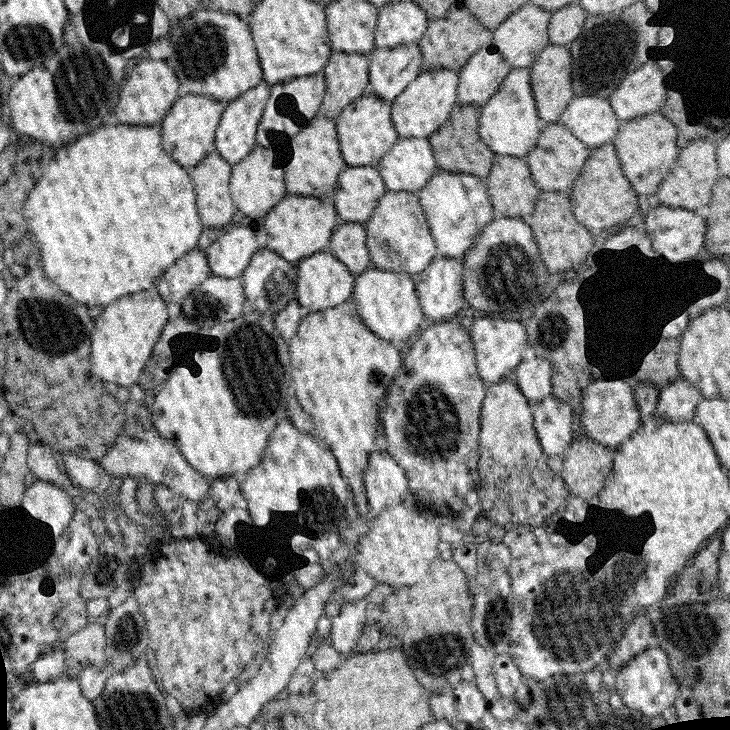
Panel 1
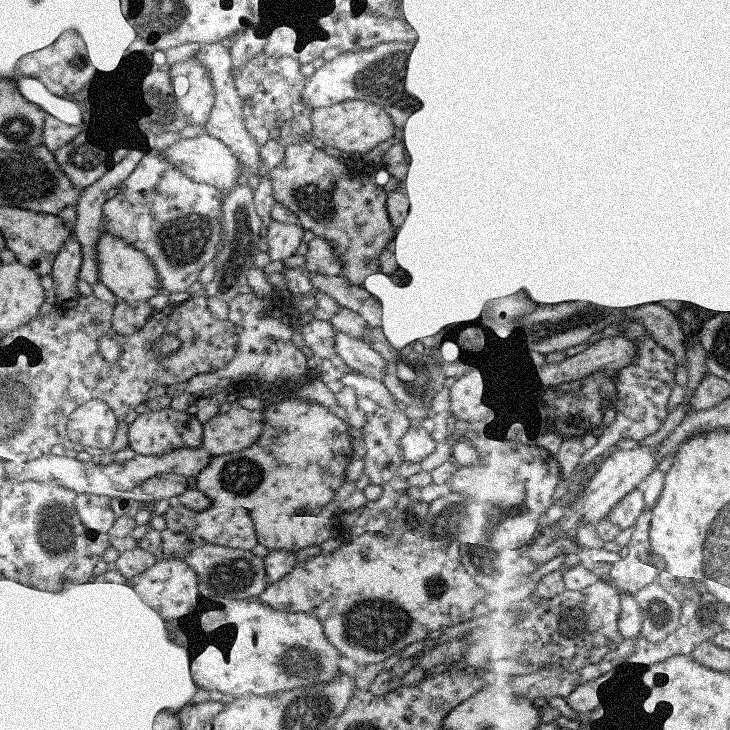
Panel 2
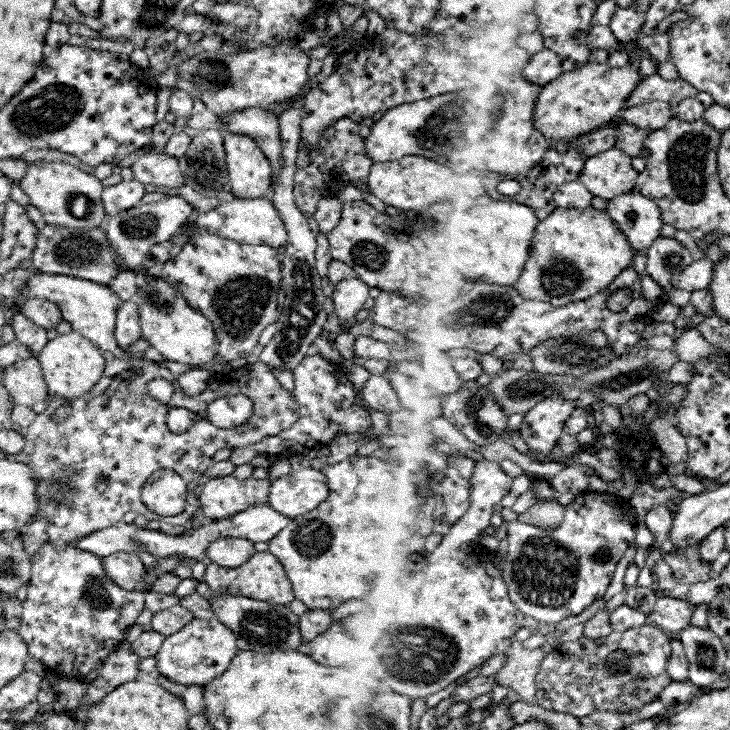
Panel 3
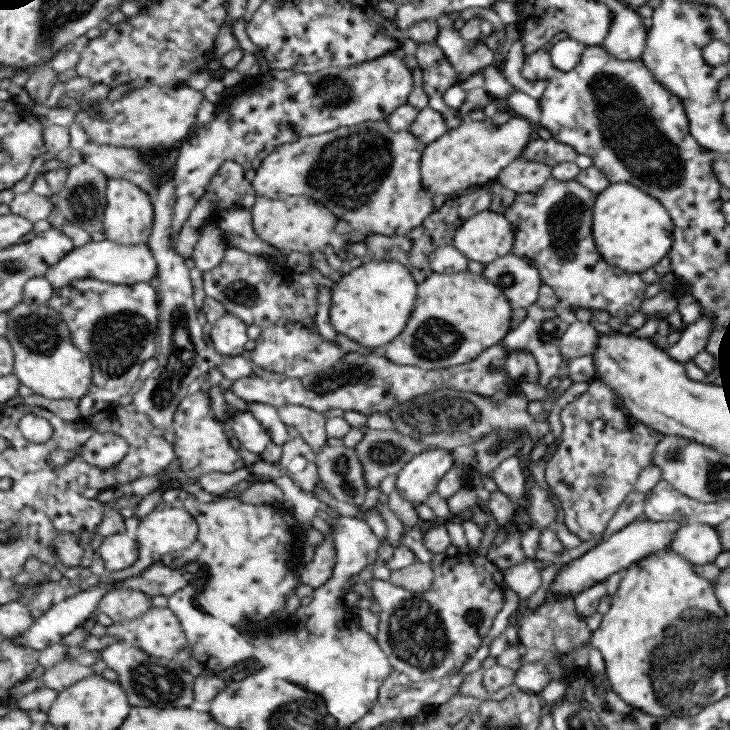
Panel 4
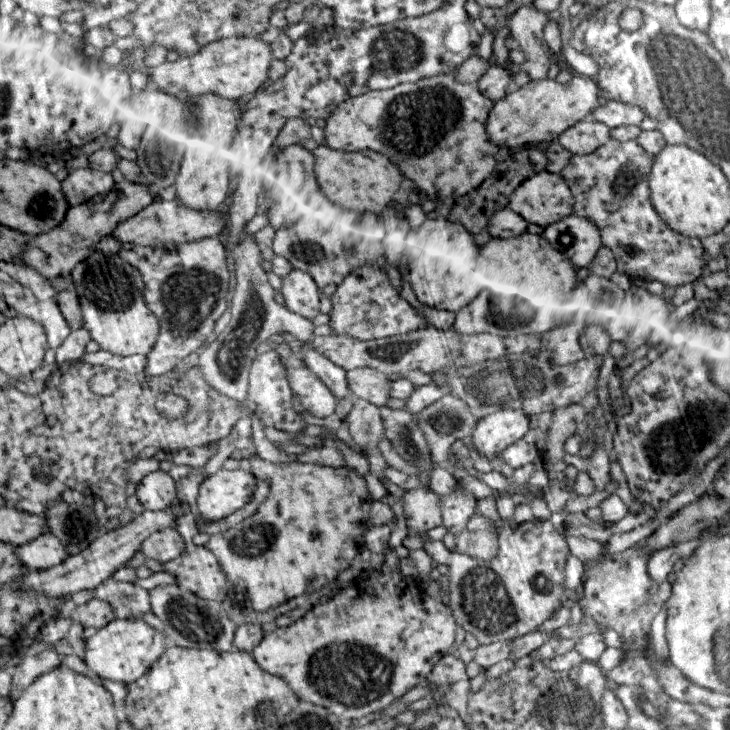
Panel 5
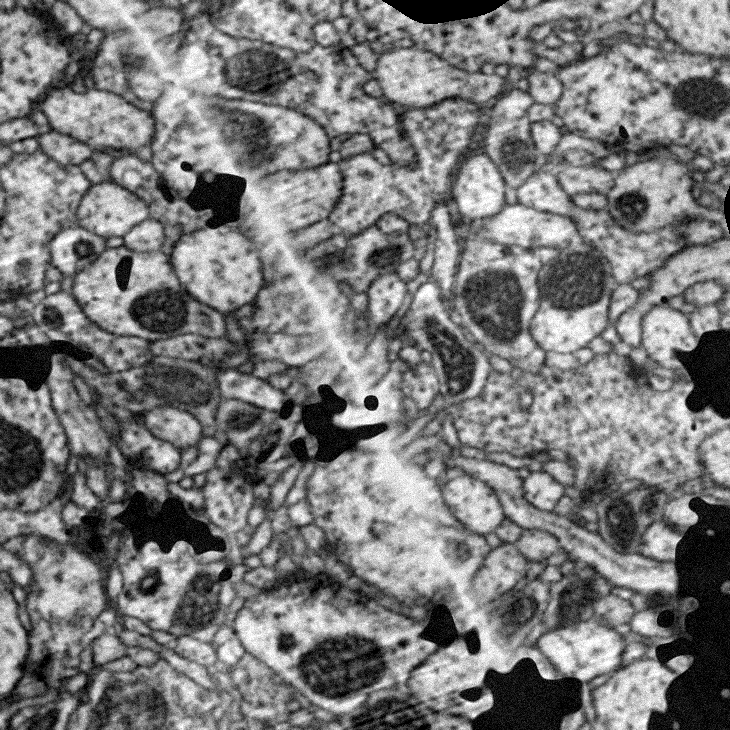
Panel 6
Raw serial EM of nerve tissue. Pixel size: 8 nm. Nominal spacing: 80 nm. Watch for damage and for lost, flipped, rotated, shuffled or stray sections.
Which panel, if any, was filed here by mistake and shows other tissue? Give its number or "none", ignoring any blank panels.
1

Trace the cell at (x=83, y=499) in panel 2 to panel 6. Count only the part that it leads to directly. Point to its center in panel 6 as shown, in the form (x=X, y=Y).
(x=656, y=543)

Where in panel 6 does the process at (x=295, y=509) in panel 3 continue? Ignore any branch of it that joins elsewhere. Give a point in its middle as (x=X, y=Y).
(x=475, y=506)

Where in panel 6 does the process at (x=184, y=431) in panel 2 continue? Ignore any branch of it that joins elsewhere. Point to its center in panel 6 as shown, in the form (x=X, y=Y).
(x=537, y=489)

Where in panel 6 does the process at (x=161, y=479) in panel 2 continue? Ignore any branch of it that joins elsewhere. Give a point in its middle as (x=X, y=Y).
(x=535, y=546)

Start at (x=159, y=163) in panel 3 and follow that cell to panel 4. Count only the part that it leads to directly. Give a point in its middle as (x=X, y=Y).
(x=31, y=205)

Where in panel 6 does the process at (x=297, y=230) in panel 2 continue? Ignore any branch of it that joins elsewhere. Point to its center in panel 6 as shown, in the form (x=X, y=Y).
(x=384, y=295)

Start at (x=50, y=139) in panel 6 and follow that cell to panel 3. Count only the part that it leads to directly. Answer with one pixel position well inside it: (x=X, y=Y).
(x=655, y=115)

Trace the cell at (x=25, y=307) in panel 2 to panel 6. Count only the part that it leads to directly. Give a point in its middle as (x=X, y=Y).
(x=665, y=337)

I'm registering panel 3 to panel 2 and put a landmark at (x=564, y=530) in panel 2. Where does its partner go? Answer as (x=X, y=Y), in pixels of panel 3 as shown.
(x=644, y=577)

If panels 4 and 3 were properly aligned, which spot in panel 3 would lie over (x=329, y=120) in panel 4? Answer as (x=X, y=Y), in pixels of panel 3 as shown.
(x=445, y=78)

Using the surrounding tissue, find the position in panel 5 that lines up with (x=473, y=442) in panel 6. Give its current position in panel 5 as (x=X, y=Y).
(x=216, y=439)

